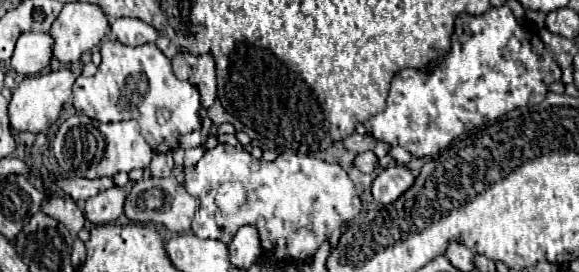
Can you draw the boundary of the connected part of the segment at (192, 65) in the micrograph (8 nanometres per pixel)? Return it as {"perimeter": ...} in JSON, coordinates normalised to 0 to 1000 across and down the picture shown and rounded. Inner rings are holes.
{"perimeter":[[[309,191],[295,228],[302,279],[330,301],[347,346],[347,390],[361,397],[375,360],[373,250],[364,199],[337,213],[323,191]]]}

